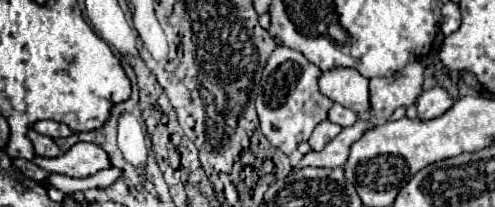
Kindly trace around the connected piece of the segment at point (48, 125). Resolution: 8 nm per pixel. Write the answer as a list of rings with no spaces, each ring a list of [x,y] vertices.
[[[38,121],[34,125],[34,129],[40,133],[40,135],[46,135],[46,137],[52,137],[52,139],[60,139],[60,137],[70,137],[74,131],[64,125],[64,123],[56,123],[56,121]]]

